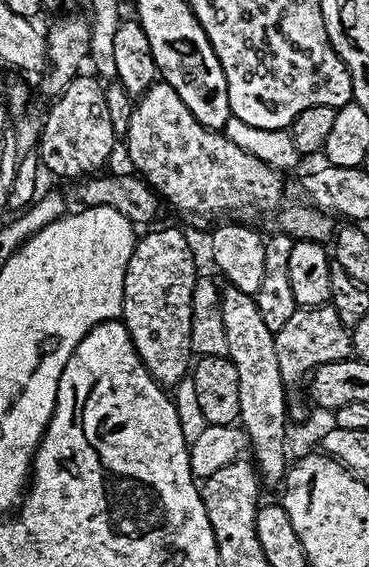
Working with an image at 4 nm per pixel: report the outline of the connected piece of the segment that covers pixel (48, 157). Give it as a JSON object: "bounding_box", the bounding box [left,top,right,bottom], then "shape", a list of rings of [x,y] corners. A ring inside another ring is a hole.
{"bounding_box":[38,74,118,180],"shape":[[[78,74],[72,79],[51,103],[48,120],[38,138],[38,154],[43,165],[60,178],[78,180],[99,171],[118,140],[111,125],[103,83],[95,75],[84,75]]]}

